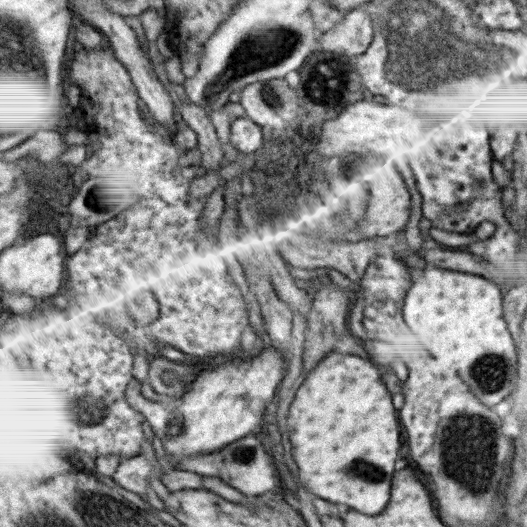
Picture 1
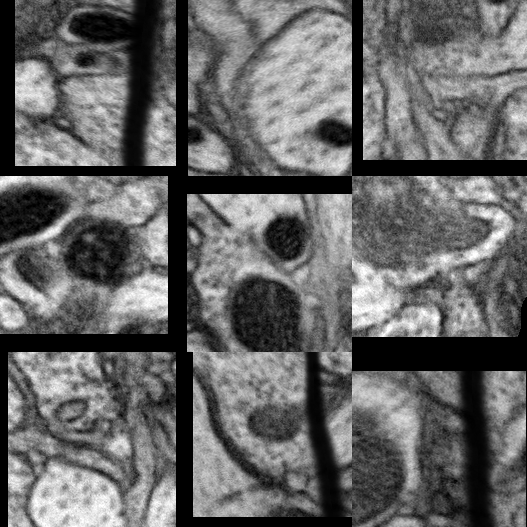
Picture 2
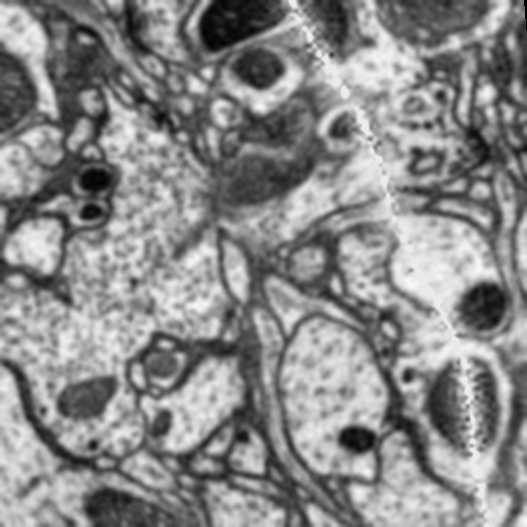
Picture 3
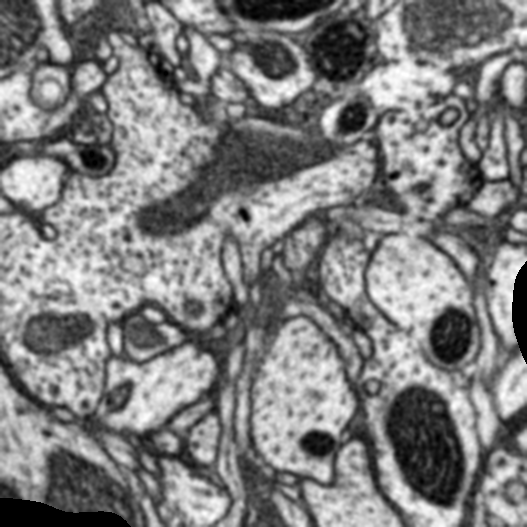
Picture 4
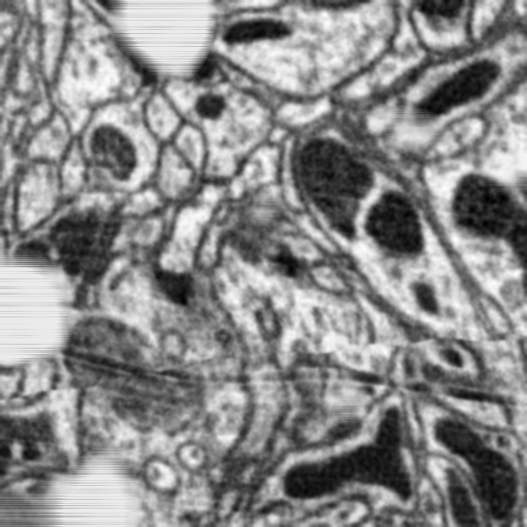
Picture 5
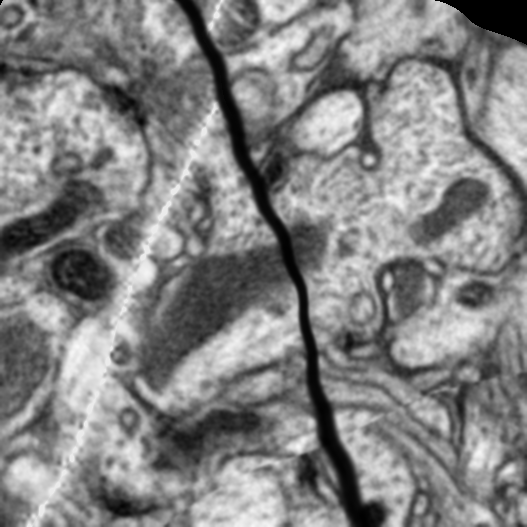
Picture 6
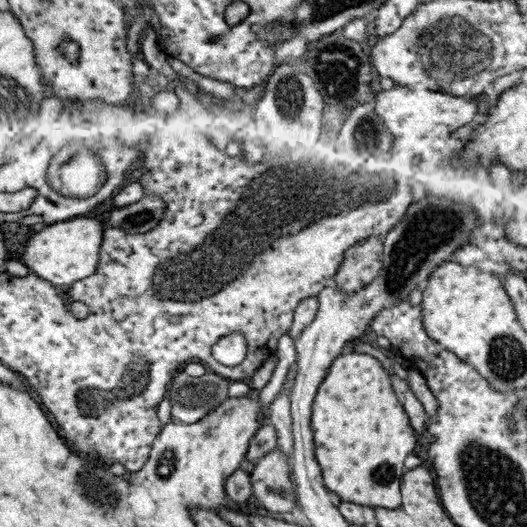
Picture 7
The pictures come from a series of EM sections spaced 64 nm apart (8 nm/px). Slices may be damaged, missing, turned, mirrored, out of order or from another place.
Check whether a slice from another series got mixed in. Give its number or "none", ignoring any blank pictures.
5

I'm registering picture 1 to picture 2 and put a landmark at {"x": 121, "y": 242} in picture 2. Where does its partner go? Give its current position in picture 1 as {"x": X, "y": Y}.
{"x": 346, "y": 71}

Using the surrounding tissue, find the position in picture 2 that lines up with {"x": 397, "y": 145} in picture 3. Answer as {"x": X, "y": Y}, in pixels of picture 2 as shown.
{"x": 42, "y": 390}

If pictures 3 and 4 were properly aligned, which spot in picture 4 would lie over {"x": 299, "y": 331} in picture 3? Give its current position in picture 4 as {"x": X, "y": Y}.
{"x": 281, "y": 331}

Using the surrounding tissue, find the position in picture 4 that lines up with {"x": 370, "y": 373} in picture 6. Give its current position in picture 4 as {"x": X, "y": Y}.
{"x": 240, "y": 348}

